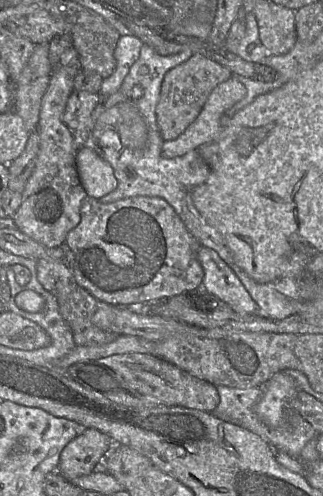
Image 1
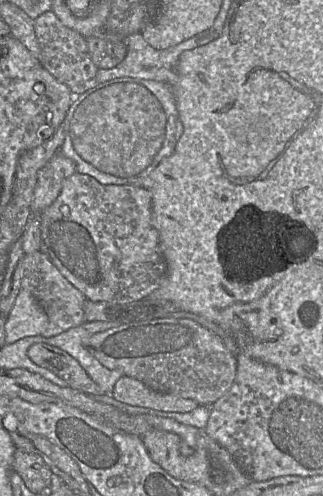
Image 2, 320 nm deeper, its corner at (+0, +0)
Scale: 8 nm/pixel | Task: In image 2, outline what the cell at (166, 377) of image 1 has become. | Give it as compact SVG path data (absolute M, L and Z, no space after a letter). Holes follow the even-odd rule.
M127 375L117 380L111 395L115 400L125 404L165 412L187 413L199 406L192 399L152 390L143 382Z

